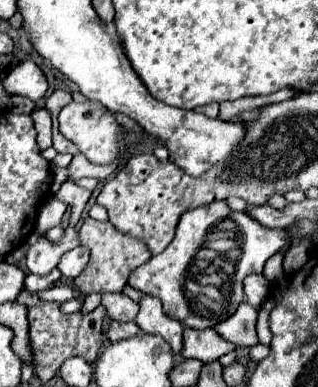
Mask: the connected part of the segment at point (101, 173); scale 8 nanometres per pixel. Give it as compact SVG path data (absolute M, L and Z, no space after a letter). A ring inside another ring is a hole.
M76 155L72 159L72 163L68 165L68 175L70 175L70 181L76 181L76 179L82 179L82 177L98 177L98 179L108 179L112 177L112 173L116 171L118 162L114 162L114 165L108 165L108 167L100 167L100 165L92 165L90 161L86 161L84 155Z

